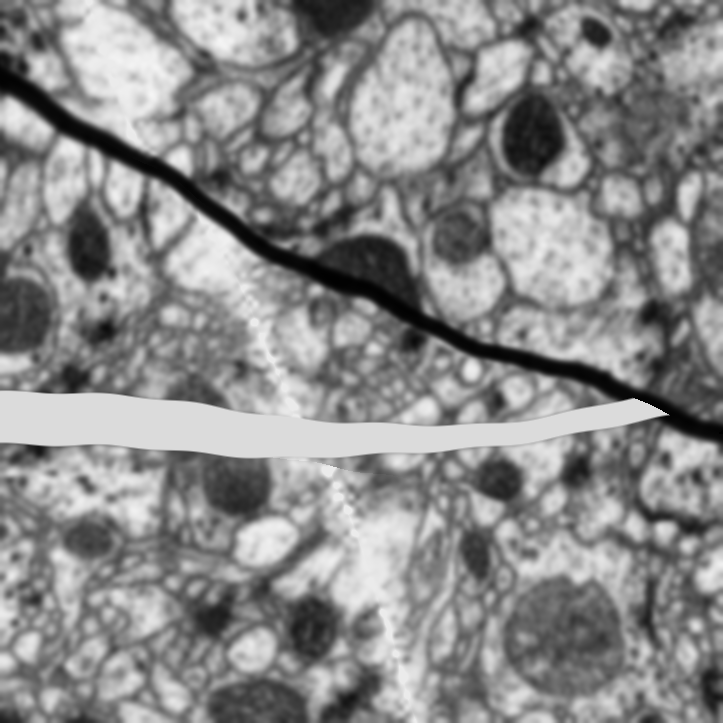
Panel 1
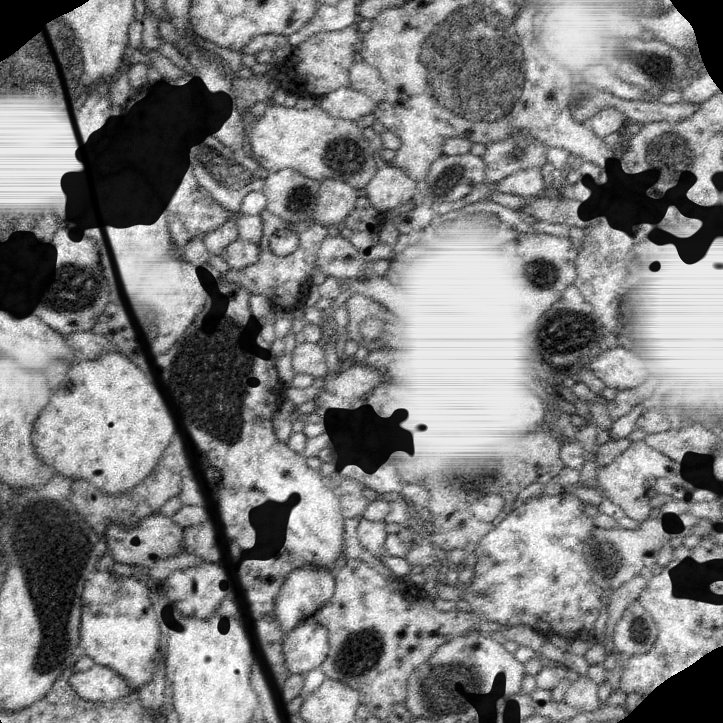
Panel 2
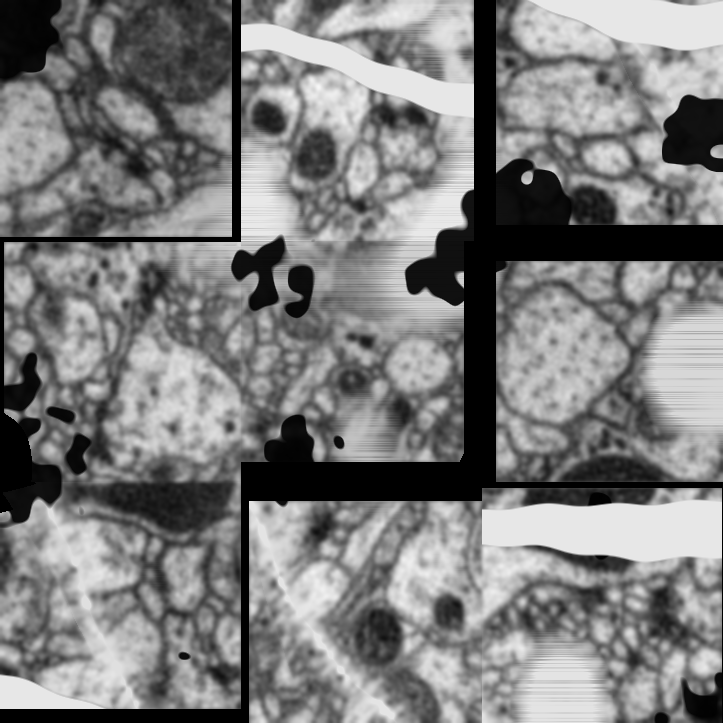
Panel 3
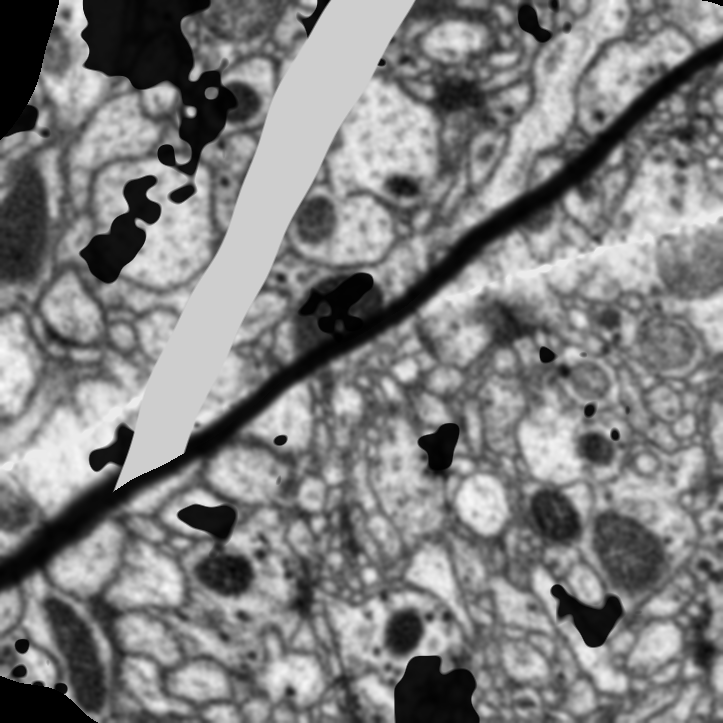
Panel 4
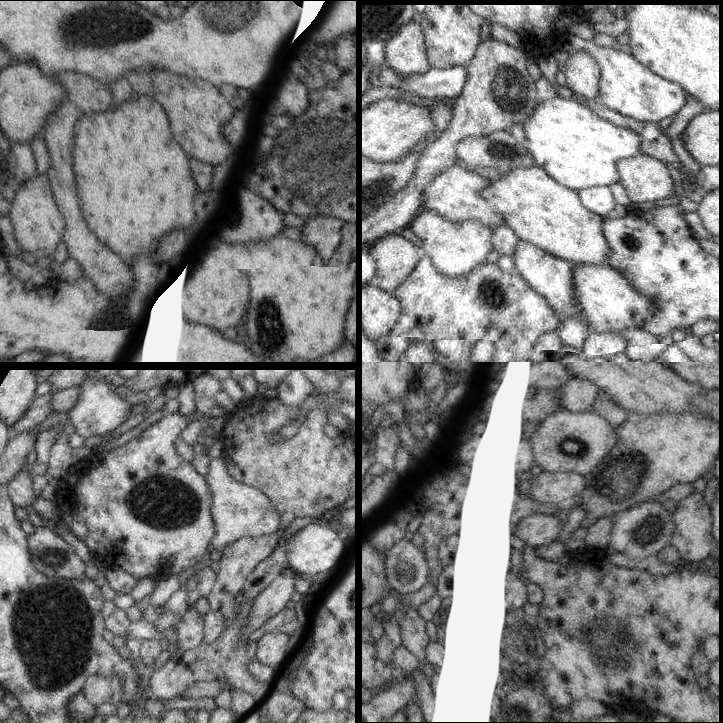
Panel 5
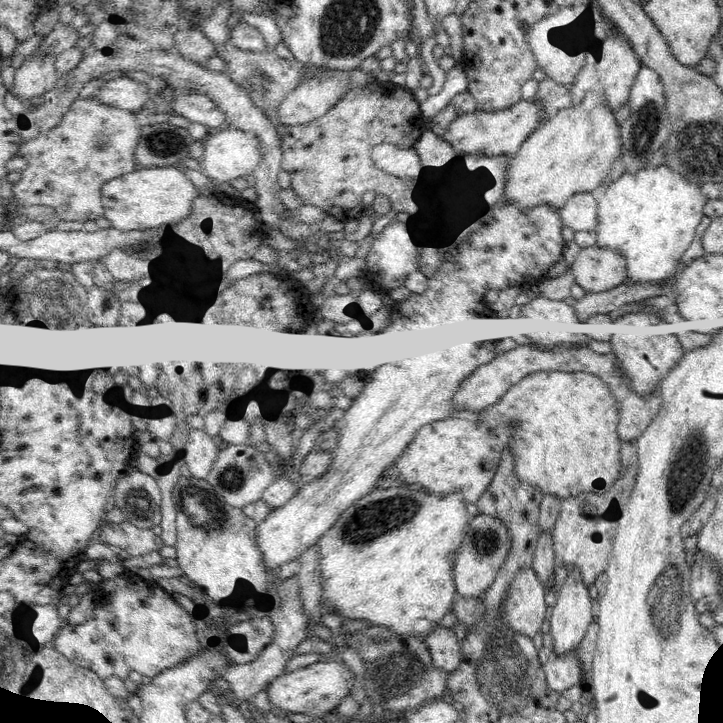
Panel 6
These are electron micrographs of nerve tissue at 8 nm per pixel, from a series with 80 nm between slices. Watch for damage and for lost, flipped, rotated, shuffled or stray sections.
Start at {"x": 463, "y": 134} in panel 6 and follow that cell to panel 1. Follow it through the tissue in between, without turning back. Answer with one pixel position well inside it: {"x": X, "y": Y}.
{"x": 124, "y": 183}

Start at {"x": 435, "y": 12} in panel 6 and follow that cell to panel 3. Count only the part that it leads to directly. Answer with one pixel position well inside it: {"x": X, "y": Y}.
{"x": 70, "y": 328}

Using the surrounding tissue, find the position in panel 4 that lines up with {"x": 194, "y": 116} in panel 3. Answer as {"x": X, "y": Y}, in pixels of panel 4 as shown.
{"x": 486, "y": 0}

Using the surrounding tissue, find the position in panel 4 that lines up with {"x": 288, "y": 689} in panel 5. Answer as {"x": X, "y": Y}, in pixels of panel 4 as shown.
{"x": 658, "y": 569}

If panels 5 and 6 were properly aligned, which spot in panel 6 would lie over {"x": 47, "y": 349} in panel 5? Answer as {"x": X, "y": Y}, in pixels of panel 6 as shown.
{"x": 429, "y": 269}

